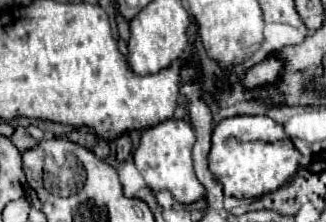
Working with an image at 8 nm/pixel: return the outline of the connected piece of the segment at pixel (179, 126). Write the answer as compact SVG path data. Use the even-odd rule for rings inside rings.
M176 118L162 120L142 132L140 144L134 152L134 162L136 162L136 168L142 172L146 184L154 192L170 190L174 200L184 202L184 204L190 204L204 196L204 186L198 182L198 178L194 174L194 166L192 166L194 142L196 142L194 128L188 122L176 120Z

